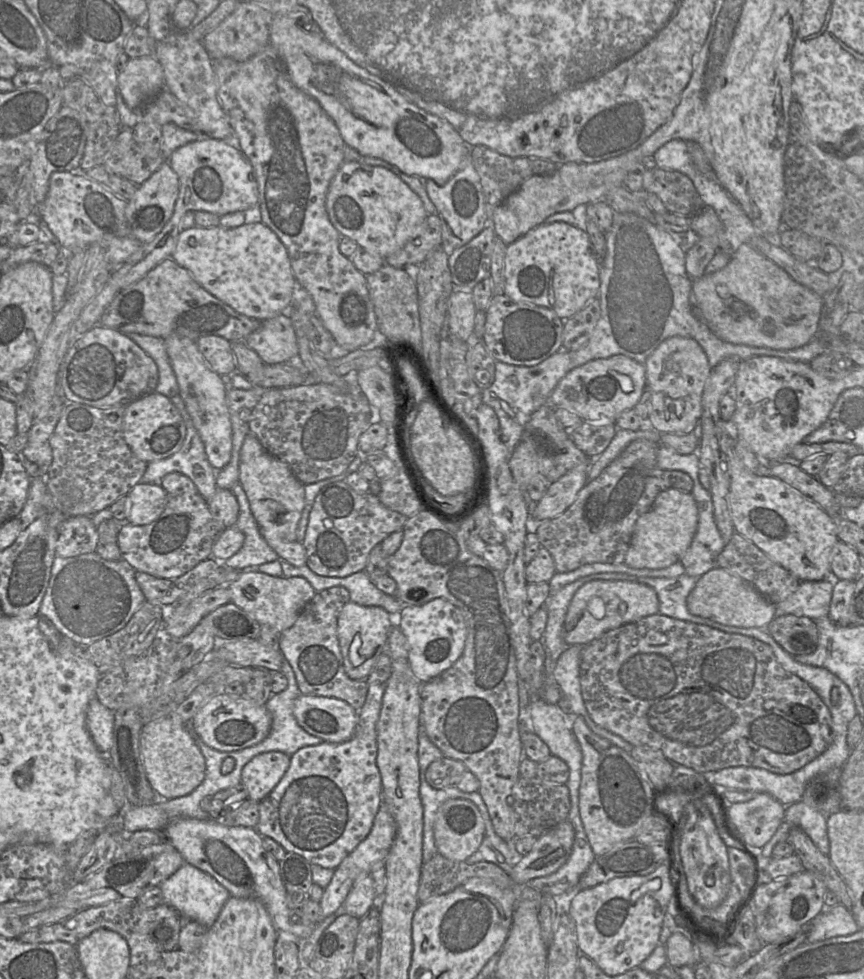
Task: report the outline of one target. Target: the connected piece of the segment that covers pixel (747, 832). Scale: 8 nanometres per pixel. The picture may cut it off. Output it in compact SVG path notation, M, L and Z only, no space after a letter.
M756 793L749 801L726 805L728 825L746 848L761 848L768 843L785 816L785 806L766 793Z

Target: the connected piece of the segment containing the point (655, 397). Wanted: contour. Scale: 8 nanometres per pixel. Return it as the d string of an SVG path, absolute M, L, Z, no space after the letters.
M672 336L664 340L643 363L646 370L646 390L651 393L652 410L648 419L664 433L690 434L700 421L702 394L710 375L705 351L689 337Z

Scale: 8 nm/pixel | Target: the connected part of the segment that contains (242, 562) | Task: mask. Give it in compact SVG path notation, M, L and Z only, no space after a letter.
M240 483L231 488L239 504L238 519L234 527L240 530L245 541L242 548L222 565L233 570L254 570L256 567L279 559L278 554L260 534L259 527L250 510L247 495Z

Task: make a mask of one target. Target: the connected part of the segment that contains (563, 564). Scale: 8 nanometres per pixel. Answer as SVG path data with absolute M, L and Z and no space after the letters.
M647 439L634 440L597 478L587 482L567 510L541 522L535 534L551 554L556 573L593 563L623 563L635 524L649 511L657 495L668 489L691 492L694 484L688 474L657 467L658 447L659 443Z

